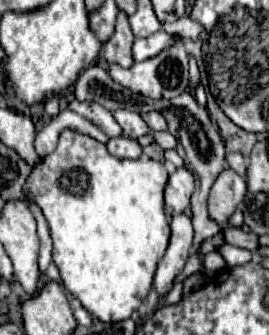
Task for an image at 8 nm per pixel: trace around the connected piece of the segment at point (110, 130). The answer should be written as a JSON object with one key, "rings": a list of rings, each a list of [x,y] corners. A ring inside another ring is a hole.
{"rings":[[[74,99],[74,101],[70,101],[68,103],[68,109],[70,111],[76,111],[78,115],[82,115],[82,117],[86,117],[86,119],[90,119],[94,125],[98,125],[108,137],[118,137],[118,135],[122,135],[122,129],[118,127],[118,123],[116,123],[116,119],[112,117],[112,113],[110,111],[106,111],[102,105],[98,105],[98,103],[88,103],[88,101],[78,101],[78,99]]]}

